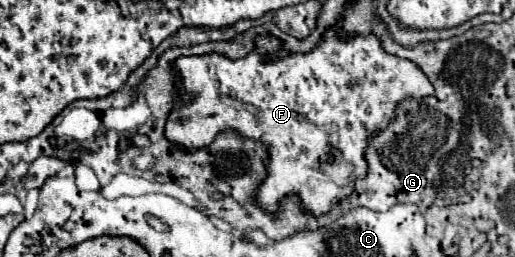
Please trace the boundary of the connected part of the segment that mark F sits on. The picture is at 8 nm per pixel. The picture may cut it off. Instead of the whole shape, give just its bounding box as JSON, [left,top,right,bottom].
[165,27,435,217]

